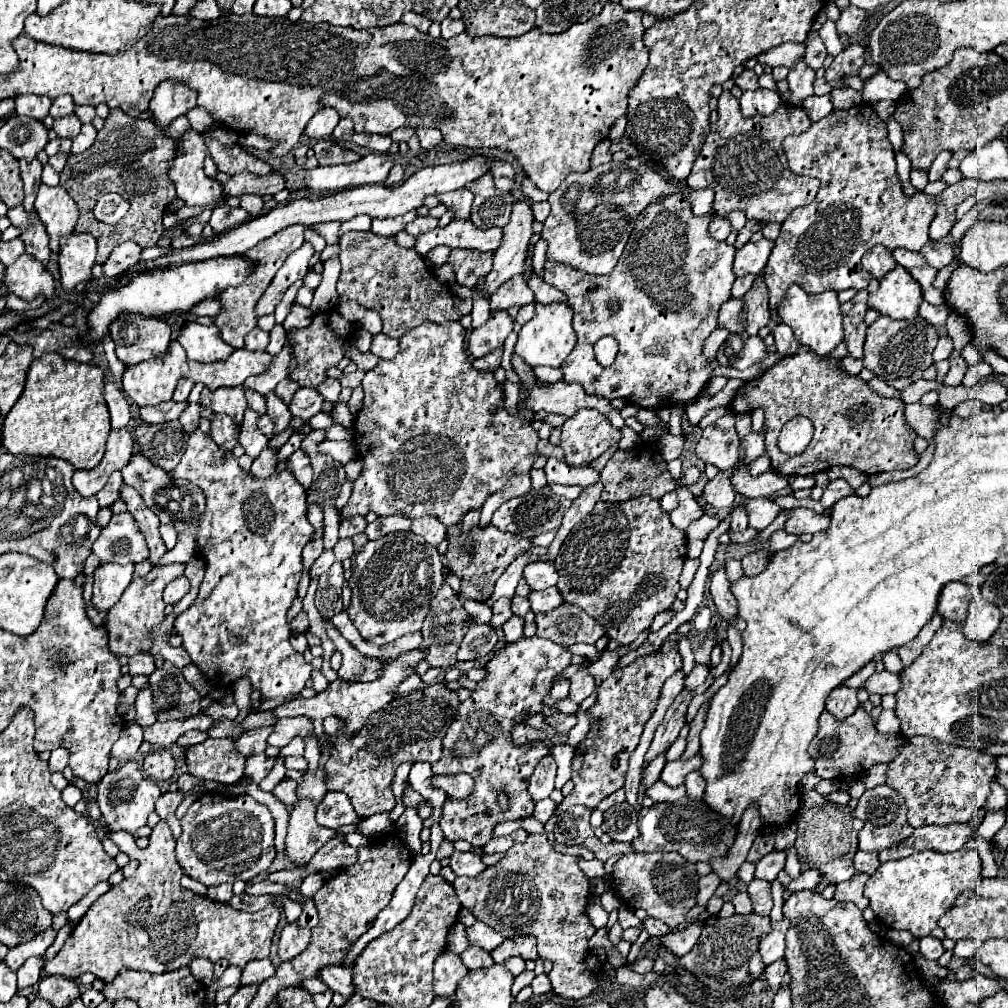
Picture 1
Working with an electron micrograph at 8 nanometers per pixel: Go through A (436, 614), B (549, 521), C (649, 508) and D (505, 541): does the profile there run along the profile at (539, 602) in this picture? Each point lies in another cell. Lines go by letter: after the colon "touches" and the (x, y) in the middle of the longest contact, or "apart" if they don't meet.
A: apart
B: apart
C: touches (561, 593)
D: apart

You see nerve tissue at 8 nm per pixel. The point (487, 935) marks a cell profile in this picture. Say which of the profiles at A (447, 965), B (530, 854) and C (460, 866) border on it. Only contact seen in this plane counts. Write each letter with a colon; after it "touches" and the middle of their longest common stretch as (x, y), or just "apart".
A: apart
B: touches (491, 927)
C: apart

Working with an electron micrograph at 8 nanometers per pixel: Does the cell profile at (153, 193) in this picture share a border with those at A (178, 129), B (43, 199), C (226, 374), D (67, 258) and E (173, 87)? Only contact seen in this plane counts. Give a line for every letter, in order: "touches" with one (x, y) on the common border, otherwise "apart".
A: touches (168, 135)
B: touches (73, 201)
C: apart
D: touches (93, 237)
E: touches (157, 126)

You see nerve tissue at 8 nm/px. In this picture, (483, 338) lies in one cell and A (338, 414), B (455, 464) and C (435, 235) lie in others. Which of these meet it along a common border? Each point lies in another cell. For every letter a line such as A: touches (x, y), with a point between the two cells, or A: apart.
A: apart
B: touches (466, 347)
C: apart

